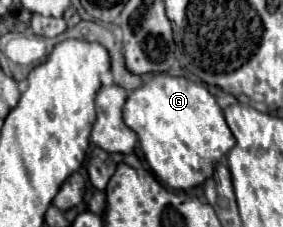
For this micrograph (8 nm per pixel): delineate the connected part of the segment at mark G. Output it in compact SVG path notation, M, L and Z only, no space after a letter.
M155 74L149 82L131 90L123 106L123 120L139 136L139 146L153 174L173 190L201 186L213 174L213 166L235 146L233 134L229 134L229 126L215 98L207 92L205 86L195 84L193 80L187 80L183 76Z

